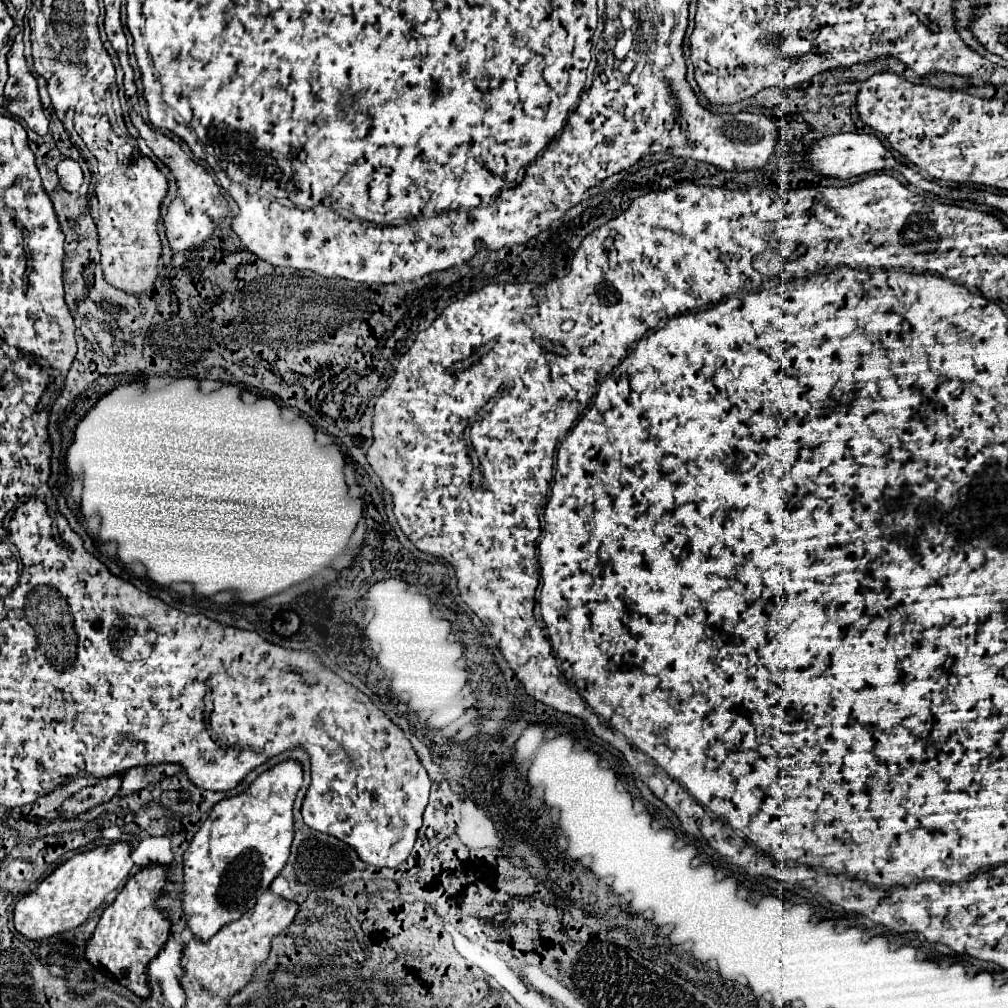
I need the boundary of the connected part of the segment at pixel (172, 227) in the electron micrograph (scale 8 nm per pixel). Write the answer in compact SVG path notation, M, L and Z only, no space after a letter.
M159 133L159 159L171 169L175 181L177 181L177 197L169 203L167 207L167 215L163 217L163 227L165 227L165 235L167 241L171 245L171 249L177 251L187 251L191 247L197 247L201 243L205 243L213 231L217 229L217 225L221 221L225 221L227 217L227 201L221 195L219 187L215 185L213 177L205 171L205 167L201 167L199 163L195 163L183 149L179 143L175 143L173 139L165 137Z

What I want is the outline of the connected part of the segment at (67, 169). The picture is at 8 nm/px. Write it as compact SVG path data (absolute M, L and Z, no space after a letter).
M63 159L59 165L57 165L57 175L59 175L59 183L65 191L77 191L83 183L83 173L81 173L81 167L77 161L73 159Z

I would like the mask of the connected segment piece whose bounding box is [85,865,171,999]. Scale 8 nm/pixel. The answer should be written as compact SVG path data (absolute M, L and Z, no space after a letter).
M151 865L147 869L141 869L135 877L131 877L113 901L113 905L109 905L103 911L85 951L85 957L93 967L101 965L101 969L113 975L115 981L119 981L123 987L127 987L141 999L147 999L151 995L145 977L147 965L167 943L171 931L169 919L165 919L165 915L155 905L159 901L159 893L163 893L165 881L167 867L163 865Z

